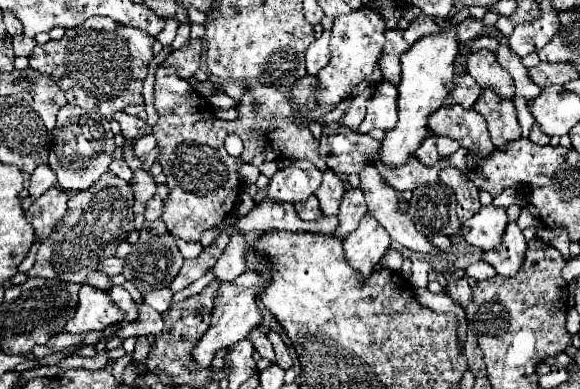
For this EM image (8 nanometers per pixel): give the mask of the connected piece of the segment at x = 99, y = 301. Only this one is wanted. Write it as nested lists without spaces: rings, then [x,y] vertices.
[[[90,285],[80,287],[80,303],[76,315],[68,321],[64,331],[74,335],[84,335],[90,331],[102,331],[108,325],[120,323],[124,319],[124,313],[110,303],[108,291],[100,291]]]

